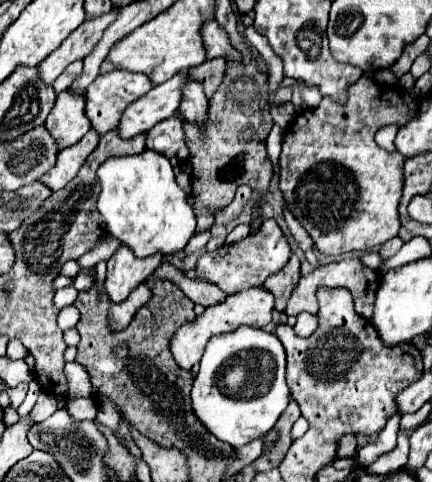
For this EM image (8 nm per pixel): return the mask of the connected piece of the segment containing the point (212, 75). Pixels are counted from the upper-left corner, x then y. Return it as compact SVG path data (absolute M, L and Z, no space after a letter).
M214 58L214 60L206 60L202 66L190 68L188 74L192 80L196 80L204 86L204 94L210 98L216 92L216 88L220 86L220 82L224 78L224 70L226 70L226 60Z

